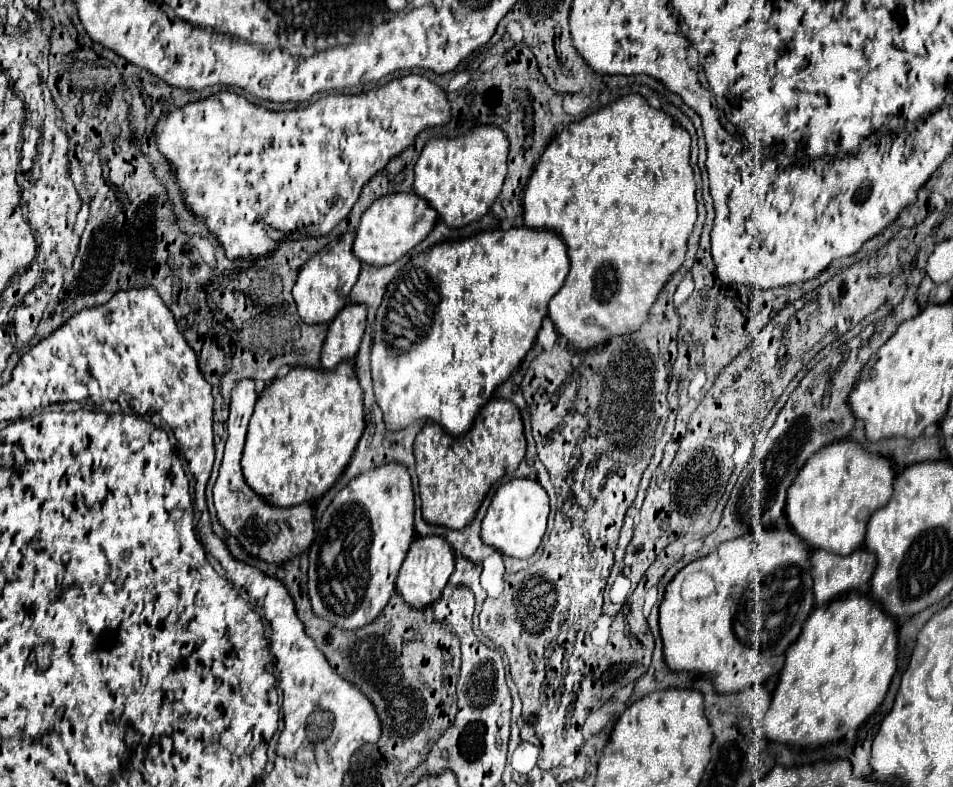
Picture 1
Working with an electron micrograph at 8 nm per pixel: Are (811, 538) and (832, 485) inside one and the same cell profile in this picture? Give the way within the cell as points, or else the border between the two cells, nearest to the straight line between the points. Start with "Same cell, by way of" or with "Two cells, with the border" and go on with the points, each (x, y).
Same cell, by way of (822, 492)

